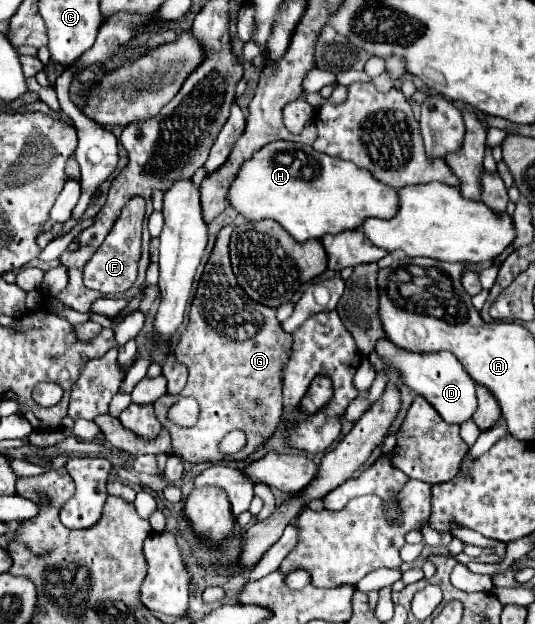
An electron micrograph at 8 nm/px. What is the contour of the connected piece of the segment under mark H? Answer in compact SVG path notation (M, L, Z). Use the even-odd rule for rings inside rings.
M277 140L263 146L231 184L229 202L247 220L277 220L297 242L359 230L367 218L389 220L399 210L397 192L353 162L315 152L307 144Z

